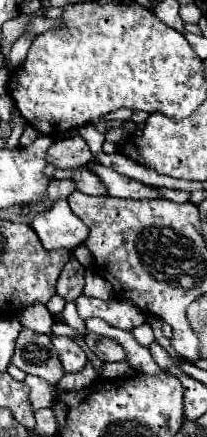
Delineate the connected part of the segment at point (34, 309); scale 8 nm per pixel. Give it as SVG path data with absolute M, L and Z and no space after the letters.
M32 304L32 306L28 306L28 308L20 314L20 324L22 324L24 328L34 330L34 332L52 334L54 316L48 312L48 308L46 308L44 304Z

